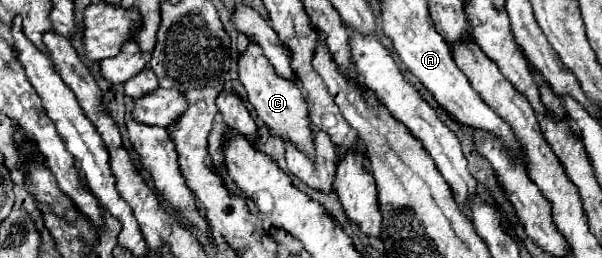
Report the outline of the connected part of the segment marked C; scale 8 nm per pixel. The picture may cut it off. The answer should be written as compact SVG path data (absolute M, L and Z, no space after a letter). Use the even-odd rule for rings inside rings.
M253 42L239 58L239 78L247 90L247 100L255 106L257 116L267 124L269 134L291 142L297 150L305 152L305 156L309 156L309 160L315 160L315 144L313 144L309 108L307 108L301 88L295 86L291 80L281 78L275 72L275 68L271 66L271 62L263 56L261 48Z

